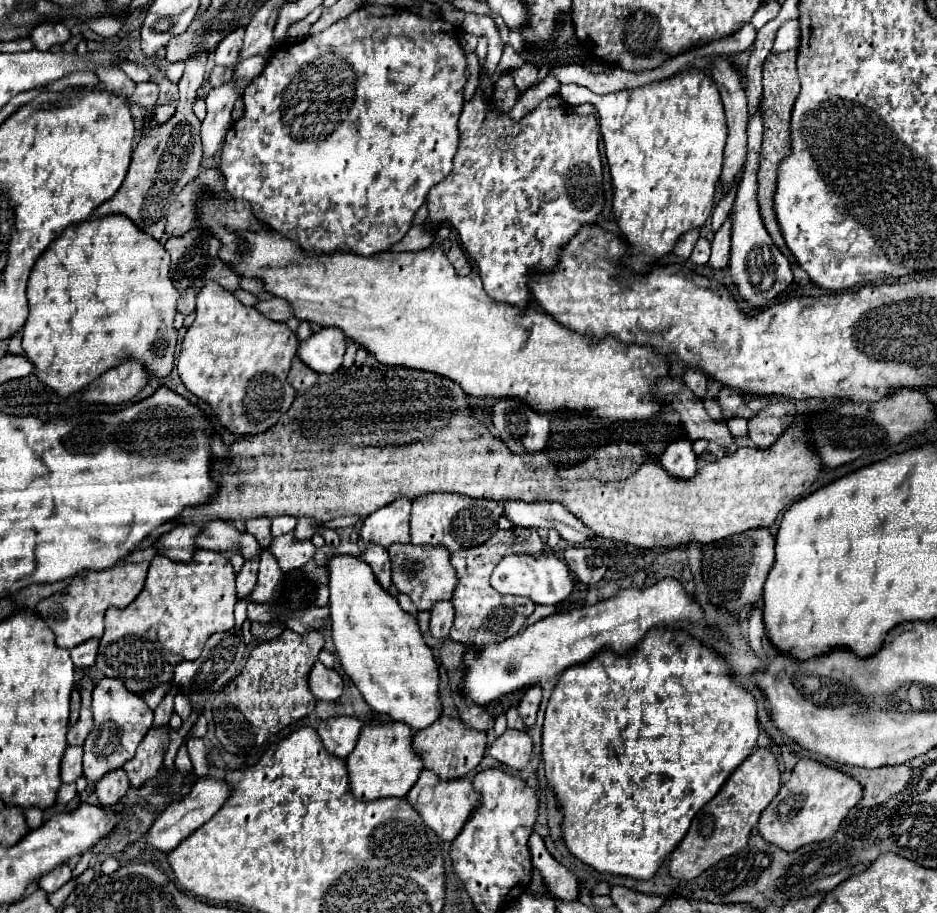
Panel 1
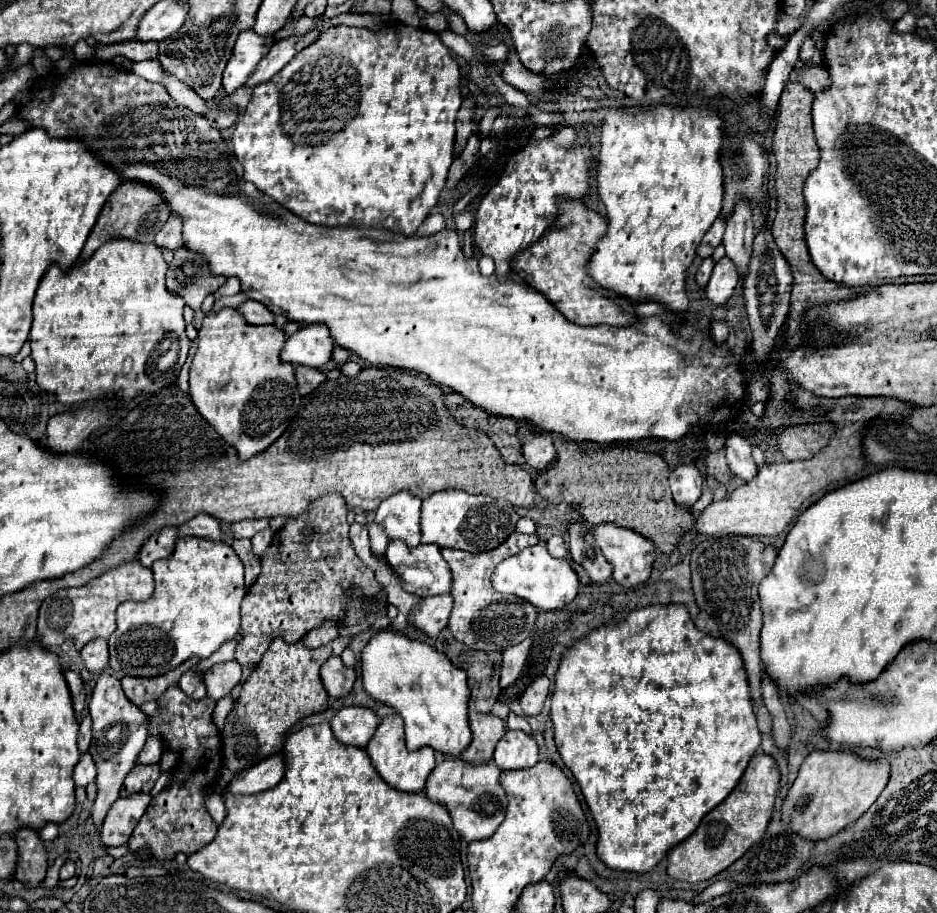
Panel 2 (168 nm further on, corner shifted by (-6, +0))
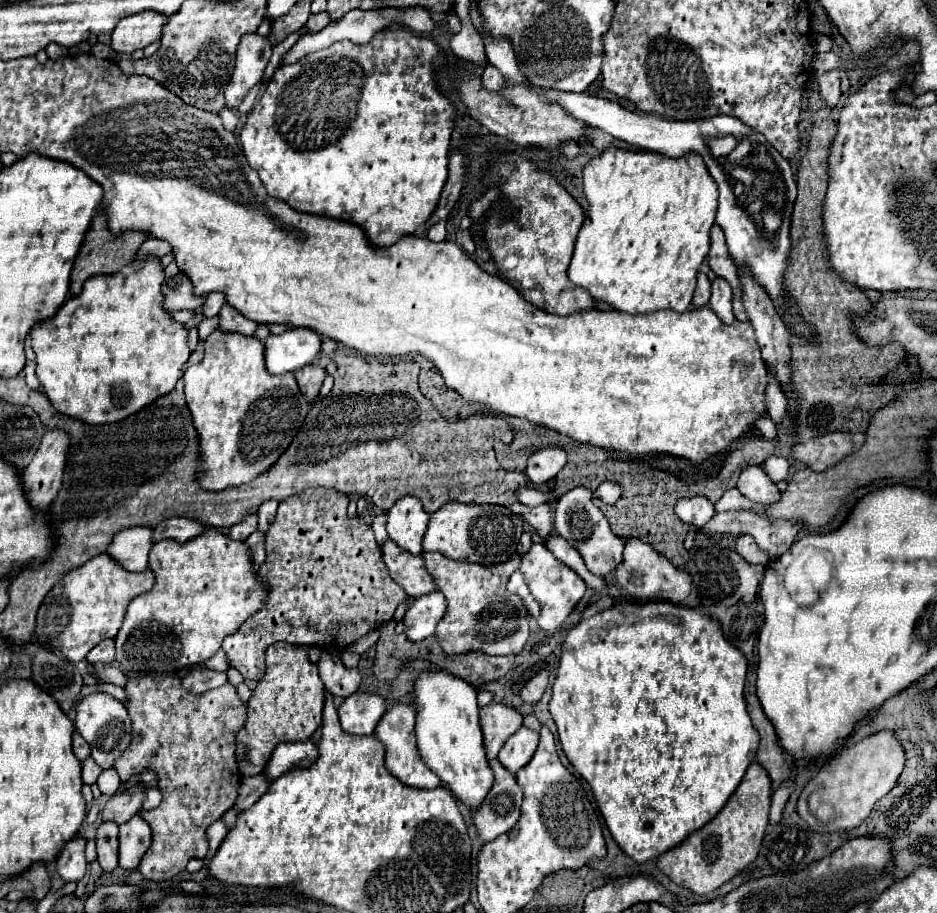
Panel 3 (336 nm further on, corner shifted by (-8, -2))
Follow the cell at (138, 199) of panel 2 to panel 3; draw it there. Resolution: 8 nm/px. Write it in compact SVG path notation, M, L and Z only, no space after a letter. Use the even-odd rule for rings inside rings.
M97 211L89 229L87 229L87 233L85 233L85 239L79 247L79 255L75 257L75 265L73 265L73 271L71 271L69 293L79 295L79 291L83 289L83 283L89 277L119 273L125 265L131 263L131 259L135 257L137 249L141 247L141 243L145 239L147 239L147 235L143 235L143 233L127 233L127 235L119 235L119 239L111 239L111 231L107 231L107 221L103 219L103 211Z

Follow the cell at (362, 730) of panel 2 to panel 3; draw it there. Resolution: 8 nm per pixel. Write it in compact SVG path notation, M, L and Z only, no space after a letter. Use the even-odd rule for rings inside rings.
M357 691L349 695L337 709L343 731L351 735L373 735L375 725L383 717L387 703L381 695Z

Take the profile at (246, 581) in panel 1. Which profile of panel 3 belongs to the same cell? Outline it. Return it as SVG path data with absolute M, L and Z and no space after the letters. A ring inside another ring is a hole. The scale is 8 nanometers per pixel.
M265 501L265 503L259 507L257 515L259 515L259 529L261 529L261 531L267 531L267 527L271 525L271 521L275 519L277 505L279 505L277 501Z

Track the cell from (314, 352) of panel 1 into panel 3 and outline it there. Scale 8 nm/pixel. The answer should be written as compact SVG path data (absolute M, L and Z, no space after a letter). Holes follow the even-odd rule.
M289 329L281 335L269 335L263 345L267 371L279 375L311 363L321 349L321 337L311 329Z

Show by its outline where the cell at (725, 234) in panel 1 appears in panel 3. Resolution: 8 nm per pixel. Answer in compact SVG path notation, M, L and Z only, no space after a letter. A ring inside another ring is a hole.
M715 279L713 281L713 293L711 293L711 301L709 301L709 307L719 315L719 319L725 323L725 325L731 325L735 321L735 315L733 315L733 297L731 297L731 287L725 279Z

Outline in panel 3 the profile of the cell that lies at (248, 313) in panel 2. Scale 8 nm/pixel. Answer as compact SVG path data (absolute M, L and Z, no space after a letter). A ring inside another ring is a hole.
M223 305L217 313L219 317L219 331L223 333L241 333L241 335L253 335L257 329L255 321L243 319L243 315L239 315L237 311L231 311L231 307Z

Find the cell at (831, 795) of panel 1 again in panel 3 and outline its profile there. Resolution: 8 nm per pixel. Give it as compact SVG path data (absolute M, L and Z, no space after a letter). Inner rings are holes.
M879 731L875 735L869 735L863 741L835 755L819 769L819 773L803 789L797 803L797 813L819 833L849 831L861 825L875 807L875 803L895 787L903 765L905 751L893 731ZM821 805L833 807L833 817L819 817L817 809Z

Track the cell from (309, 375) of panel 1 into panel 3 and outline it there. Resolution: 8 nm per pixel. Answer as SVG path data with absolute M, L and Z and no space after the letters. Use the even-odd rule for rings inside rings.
M309 363L309 365L305 365L303 369L295 371L297 385L299 385L303 397L305 397L309 403L313 403L313 399L319 395L319 389L321 389L321 385L323 385L325 375L327 375L325 369L319 367L319 365L315 365L315 363Z

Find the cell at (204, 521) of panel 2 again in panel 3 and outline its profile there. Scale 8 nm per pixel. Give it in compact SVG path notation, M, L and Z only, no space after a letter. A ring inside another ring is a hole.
M167 519L167 521L159 523L153 529L153 541L175 539L179 543L185 543L191 537L197 537L199 533L203 533L203 525L199 525L199 521L193 521L193 519Z

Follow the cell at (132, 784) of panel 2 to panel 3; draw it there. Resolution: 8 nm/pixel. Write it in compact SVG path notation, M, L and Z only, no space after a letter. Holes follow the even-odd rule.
M135 785L121 795L111 795L101 811L101 819L113 821L117 825L127 823L133 815L139 813L143 799L145 799L145 793L143 793L141 785Z

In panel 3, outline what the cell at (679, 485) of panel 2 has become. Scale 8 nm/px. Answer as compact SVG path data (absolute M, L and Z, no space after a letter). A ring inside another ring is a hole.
M697 495L691 499L679 499L675 505L675 513L683 523L703 527L703 523L707 523L715 515L715 507L707 497Z

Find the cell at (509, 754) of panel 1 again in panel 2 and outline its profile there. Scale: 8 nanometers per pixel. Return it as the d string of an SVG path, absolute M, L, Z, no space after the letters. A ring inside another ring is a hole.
M507 731L497 743L495 757L499 769L525 769L537 763L537 743L525 731Z

